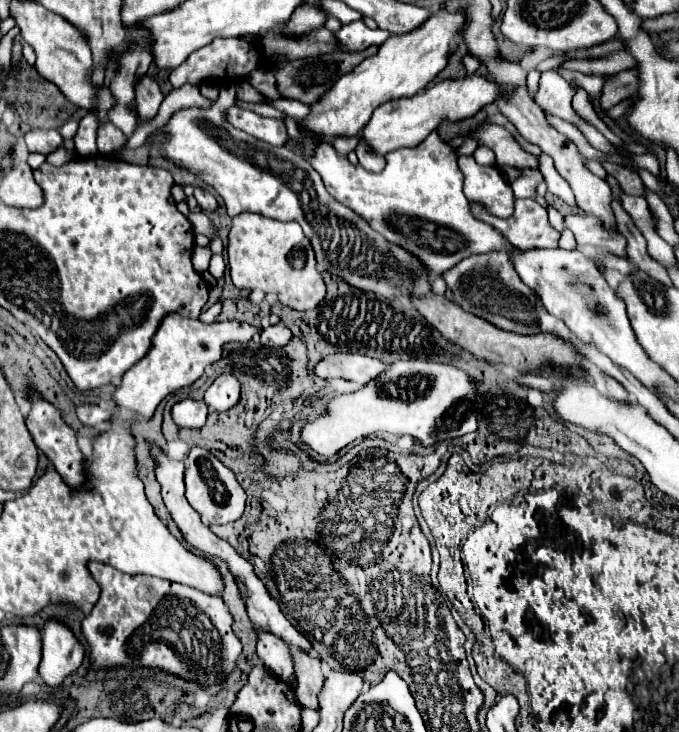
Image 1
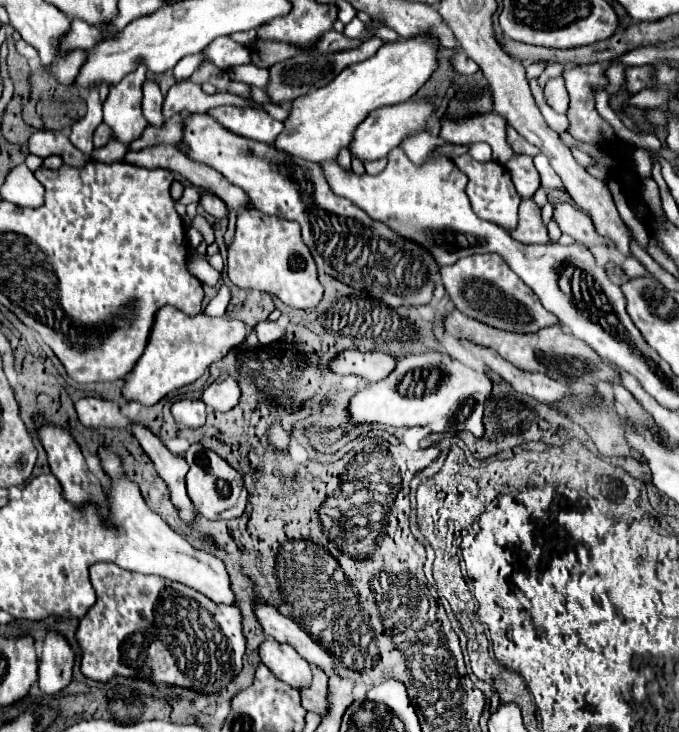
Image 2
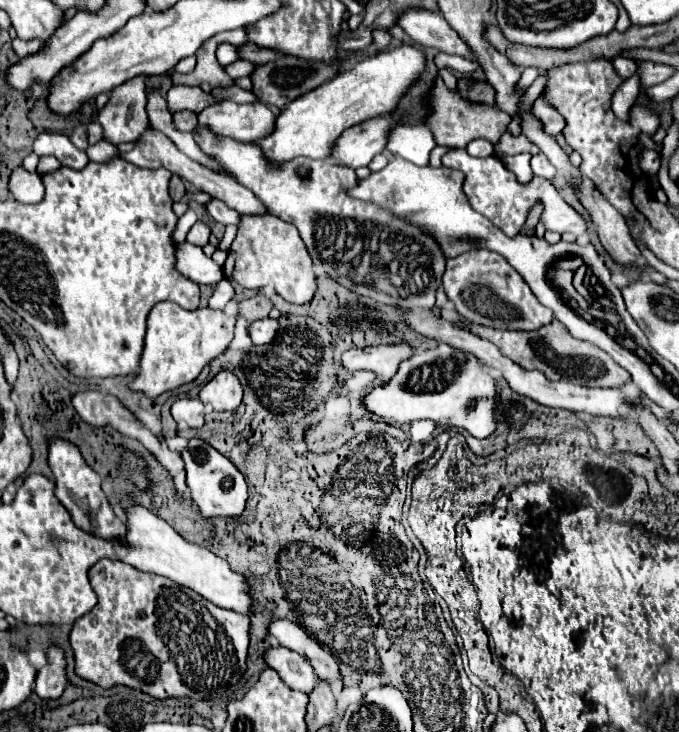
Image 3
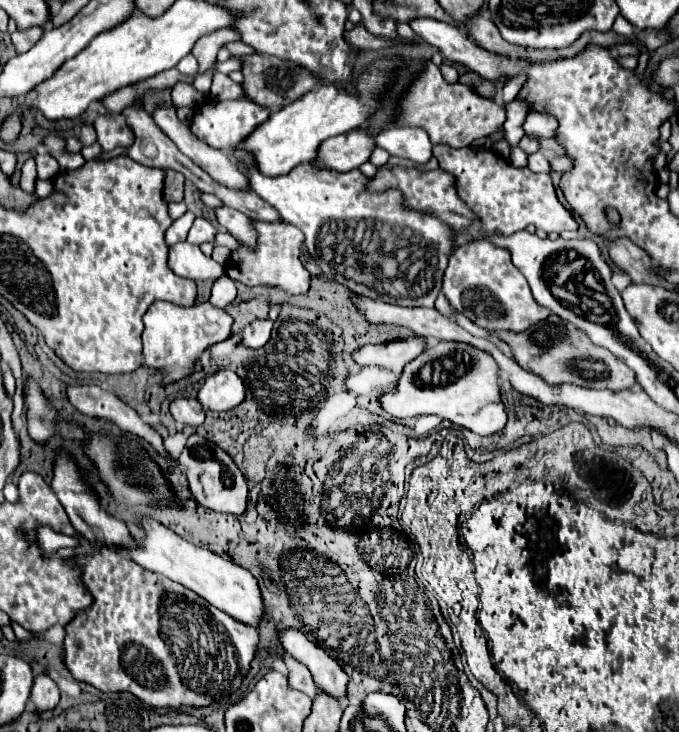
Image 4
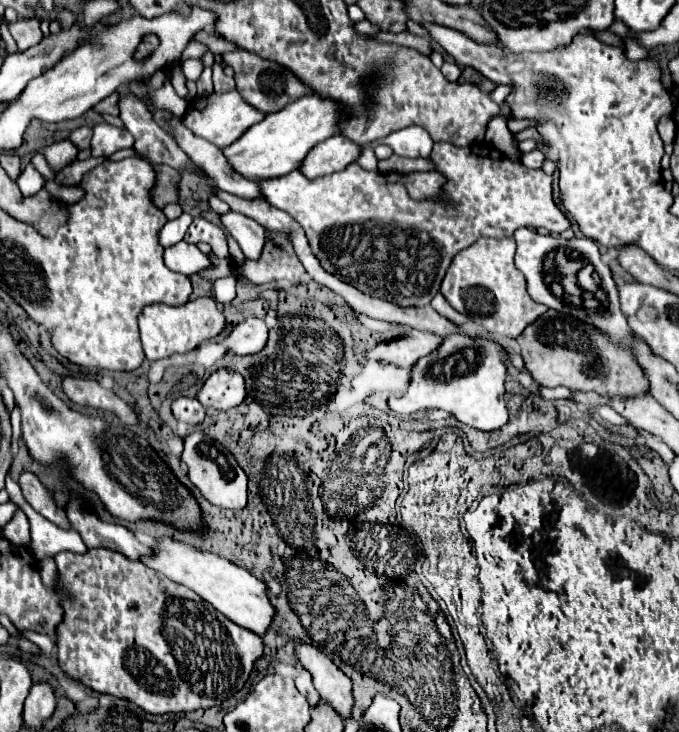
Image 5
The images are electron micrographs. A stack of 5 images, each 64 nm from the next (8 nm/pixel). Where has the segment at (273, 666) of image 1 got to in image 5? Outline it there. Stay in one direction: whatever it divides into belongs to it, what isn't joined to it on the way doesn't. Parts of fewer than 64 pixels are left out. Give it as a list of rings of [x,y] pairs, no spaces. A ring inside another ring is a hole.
[[[300,670],[298,672],[298,676],[296,676],[296,688],[308,698],[308,702],[312,704],[312,706],[316,706],[318,702],[320,702],[320,694],[316,692],[316,688],[314,688],[314,684],[312,684],[312,676],[310,676],[310,672],[308,670]]]

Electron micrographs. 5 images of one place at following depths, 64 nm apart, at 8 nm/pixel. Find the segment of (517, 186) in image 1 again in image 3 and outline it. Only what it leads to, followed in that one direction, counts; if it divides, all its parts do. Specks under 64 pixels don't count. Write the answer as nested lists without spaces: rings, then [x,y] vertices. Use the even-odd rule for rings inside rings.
[[[514,156],[514,157],[505,157],[503,158],[503,163],[510,172],[516,174],[516,180],[518,184],[526,186],[532,178],[534,178],[534,172],[530,167],[530,159],[528,156]]]

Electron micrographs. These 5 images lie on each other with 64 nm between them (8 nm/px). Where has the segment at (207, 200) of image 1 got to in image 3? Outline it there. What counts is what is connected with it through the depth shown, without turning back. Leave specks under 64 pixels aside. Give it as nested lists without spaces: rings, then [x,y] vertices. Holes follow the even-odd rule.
[[[212,198],[210,202],[206,202],[206,210],[214,220],[218,220],[222,224],[238,224],[240,222],[240,214],[236,214],[232,208],[228,208],[222,200]]]

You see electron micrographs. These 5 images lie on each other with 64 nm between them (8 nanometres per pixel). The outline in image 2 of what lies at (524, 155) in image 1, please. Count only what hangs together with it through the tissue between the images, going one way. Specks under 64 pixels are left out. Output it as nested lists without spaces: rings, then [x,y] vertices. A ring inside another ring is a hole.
[[[496,112],[480,114],[474,118],[460,120],[460,122],[442,120],[440,138],[450,144],[488,142],[494,154],[494,162],[502,166],[516,156],[516,152],[506,142],[506,120]]]

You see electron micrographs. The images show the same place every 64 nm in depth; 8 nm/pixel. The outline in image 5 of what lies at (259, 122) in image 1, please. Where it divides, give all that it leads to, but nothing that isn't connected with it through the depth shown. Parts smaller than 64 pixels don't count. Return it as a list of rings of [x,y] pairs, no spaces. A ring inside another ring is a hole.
[[[228,92],[228,94],[212,94],[206,98],[196,98],[190,110],[186,110],[186,114],[182,116],[182,120],[184,120],[184,126],[192,130],[196,136],[206,138],[208,142],[224,150],[230,144],[234,144],[250,126],[264,120],[264,114],[254,106],[250,106],[238,92]]]

